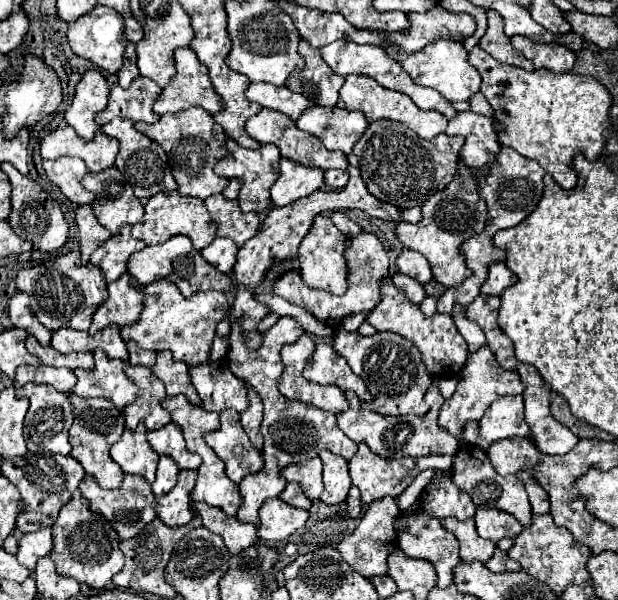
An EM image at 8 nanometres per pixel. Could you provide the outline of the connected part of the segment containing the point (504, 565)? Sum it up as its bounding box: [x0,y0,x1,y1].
[485,548,521,572]

